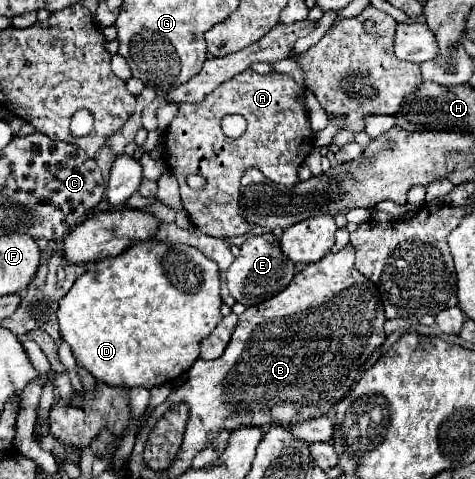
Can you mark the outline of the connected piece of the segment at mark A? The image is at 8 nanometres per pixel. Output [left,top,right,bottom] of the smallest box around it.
[163,69,315,239]

